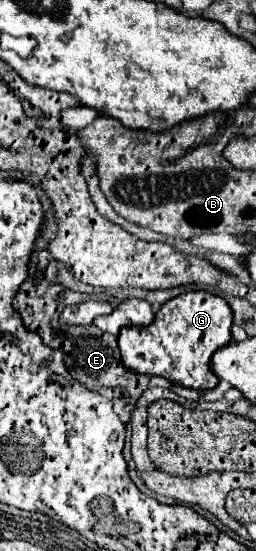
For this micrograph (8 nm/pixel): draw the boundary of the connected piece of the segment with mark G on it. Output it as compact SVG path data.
M187 291L163 303L151 325L145 325L145 329L121 329L119 349L123 363L131 371L159 375L183 387L213 389L219 379L211 371L211 355L231 341L231 323L231 309L221 297L209 291Z

